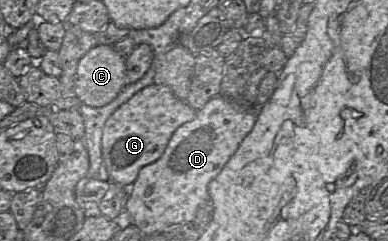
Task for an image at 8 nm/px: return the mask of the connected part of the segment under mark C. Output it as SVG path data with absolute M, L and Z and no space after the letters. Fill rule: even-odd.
M98 44L79 61L74 93L81 104L103 107L126 86L125 58L112 45Z

